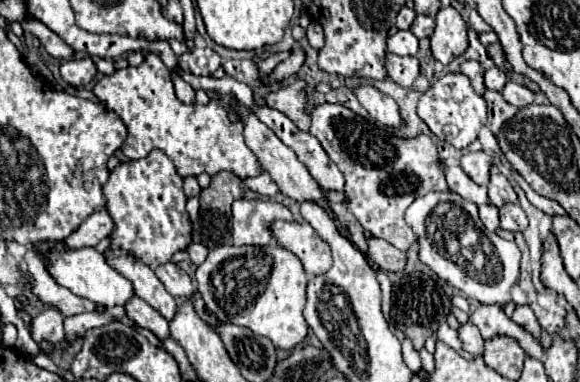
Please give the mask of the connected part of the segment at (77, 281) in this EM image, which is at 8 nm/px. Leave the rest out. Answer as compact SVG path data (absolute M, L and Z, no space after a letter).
M48 241L48 243L38 243L46 251L48 259L48 271L52 277L66 289L70 289L74 295L80 295L84 299L90 299L98 305L104 307L114 307L114 305L126 305L134 297L134 287L132 283L122 277L112 265L108 265L106 257L98 253L94 247L84 247L76 251L66 251L60 241Z

